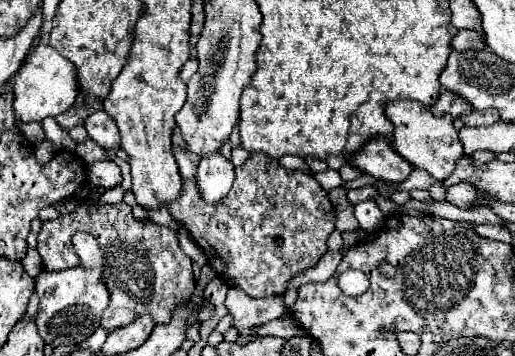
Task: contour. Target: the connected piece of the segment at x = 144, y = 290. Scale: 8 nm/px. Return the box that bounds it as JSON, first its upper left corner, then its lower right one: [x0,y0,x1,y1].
[38,204,194,332]

